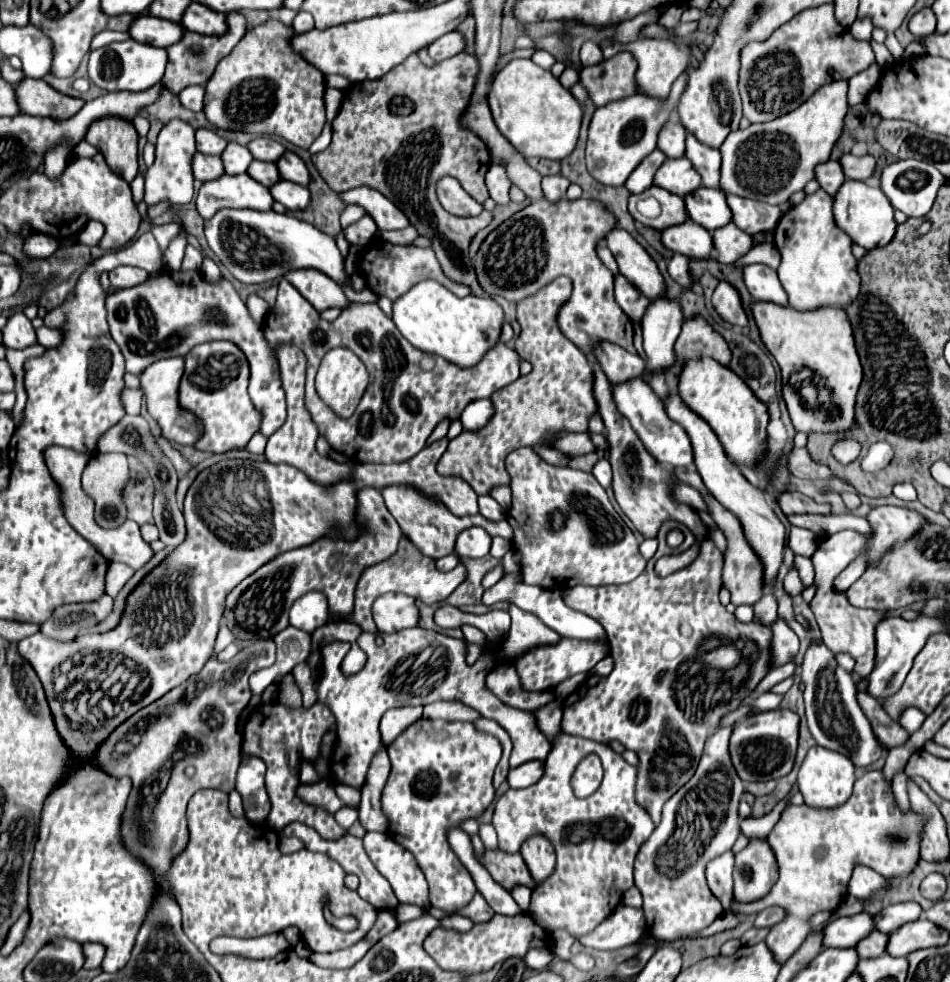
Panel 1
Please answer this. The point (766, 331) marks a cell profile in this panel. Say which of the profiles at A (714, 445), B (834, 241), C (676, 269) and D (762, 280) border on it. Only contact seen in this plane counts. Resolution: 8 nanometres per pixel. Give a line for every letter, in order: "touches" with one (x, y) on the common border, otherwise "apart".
A: apart
B: touches (814, 308)
C: apart
D: touches (771, 302)

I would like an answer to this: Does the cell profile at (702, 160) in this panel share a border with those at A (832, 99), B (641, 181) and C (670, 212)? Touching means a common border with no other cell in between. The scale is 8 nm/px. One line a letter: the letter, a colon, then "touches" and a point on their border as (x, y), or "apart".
A: touches (720, 167)
B: apart
C: apart

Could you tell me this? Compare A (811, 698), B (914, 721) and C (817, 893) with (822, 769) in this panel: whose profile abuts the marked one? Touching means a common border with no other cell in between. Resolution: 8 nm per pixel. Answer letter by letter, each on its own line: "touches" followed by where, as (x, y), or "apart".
A: touches (840, 753)
B: apart
C: touches (837, 805)

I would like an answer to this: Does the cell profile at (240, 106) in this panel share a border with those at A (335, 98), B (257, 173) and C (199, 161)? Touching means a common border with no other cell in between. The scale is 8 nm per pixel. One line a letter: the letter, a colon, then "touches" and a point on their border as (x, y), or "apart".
A: touches (324, 104)
B: apart
C: apart

